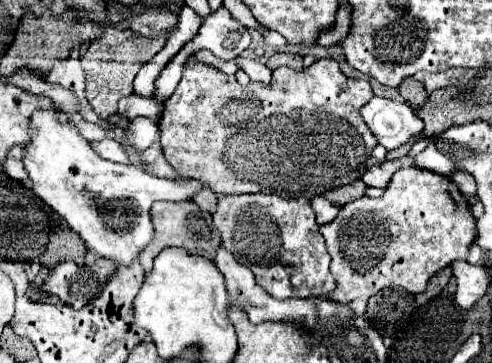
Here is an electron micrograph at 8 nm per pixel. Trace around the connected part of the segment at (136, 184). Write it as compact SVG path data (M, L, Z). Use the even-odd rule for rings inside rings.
M36 111L30 119L30 129L32 141L26 147L24 165L32 181L32 191L50 205L98 257L130 265L154 235L150 223L152 203L192 199L192 195L208 187L198 179L160 179L134 165L106 161L90 149L86 139L78 137L72 121L62 125L54 111Z

